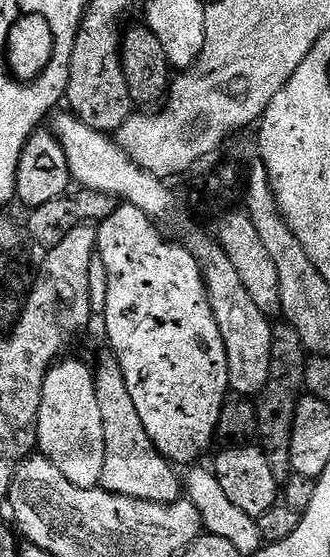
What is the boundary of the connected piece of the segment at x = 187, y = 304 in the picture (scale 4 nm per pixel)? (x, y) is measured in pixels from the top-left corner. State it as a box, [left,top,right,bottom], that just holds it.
[96,203,230,465]

